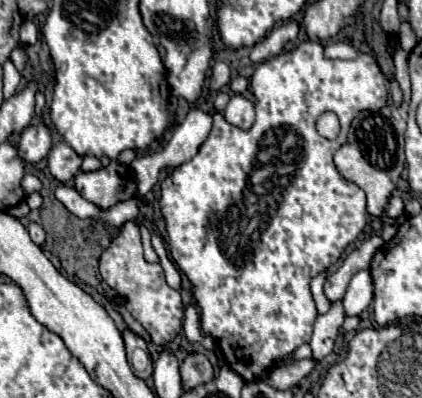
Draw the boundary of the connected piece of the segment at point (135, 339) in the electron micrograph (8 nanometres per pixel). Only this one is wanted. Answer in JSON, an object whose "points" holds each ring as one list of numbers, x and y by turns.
{"points":[[124,329,122,337,124,337,124,343,126,343,126,355,128,355,128,359,132,359,132,353,134,353,136,347,148,349,148,343,140,335,136,335,132,329]]}

